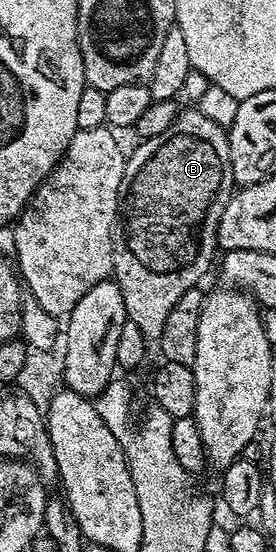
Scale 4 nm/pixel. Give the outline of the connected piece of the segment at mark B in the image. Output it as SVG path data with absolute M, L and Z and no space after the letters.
M189 107L184 111L176 112L175 121L161 135L140 140L139 146L135 150L130 150L126 158L127 166L121 179L119 188L119 217L123 230L114 234L115 254L113 255L113 280L121 287L121 299L125 299L125 311L127 320L132 321L140 328L141 335L147 343L158 343L161 339L161 327L165 327L165 318L169 316L169 311L173 311L173 306L177 304L177 299L185 295L185 291L196 288L200 284L199 280L207 273L207 268L211 265L215 253L217 257L217 227L221 223L221 214L229 203L231 194L236 192L237 186L233 179L233 167L231 166L231 156L229 155L229 143L227 142L228 130L219 126L217 123L203 115L198 107Z

